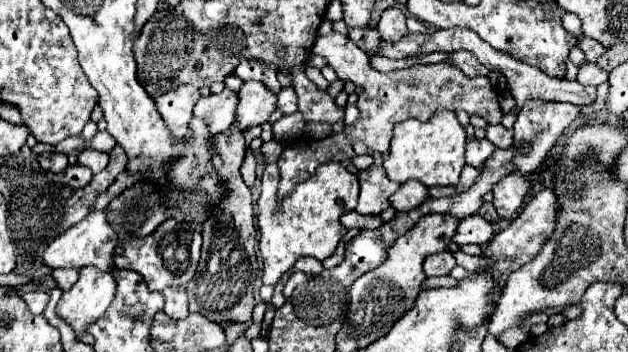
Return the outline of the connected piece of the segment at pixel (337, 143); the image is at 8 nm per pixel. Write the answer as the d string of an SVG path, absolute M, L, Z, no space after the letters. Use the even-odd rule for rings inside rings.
M328 34L328 36L318 36L314 48L314 54L320 54L328 60L328 64L336 70L340 80L354 82L356 86L362 88L358 94L358 110L360 110L360 120L352 126L346 126L344 132L332 134L324 140L310 140L310 138L300 138L298 142L292 142L284 148L284 152L278 158L278 168L282 170L282 180L278 188L278 196L284 196L294 188L294 184L308 180L314 170L324 164L324 162L342 162L342 160L352 160L354 156L362 154L372 154L372 152L388 152L390 138L392 138L392 128L394 124L406 120L406 118L418 118L422 122L428 122L436 110L446 108L446 110L464 110L468 116L478 114L482 116L488 124L500 124L502 120L502 110L500 110L500 100L496 88L490 84L488 76L476 76L476 78L466 78L458 68L450 68L450 64L440 62L440 64L424 64L424 66L410 66L402 70L392 70L392 72L378 72L372 68L370 58L366 52L362 52L348 36L342 34Z

